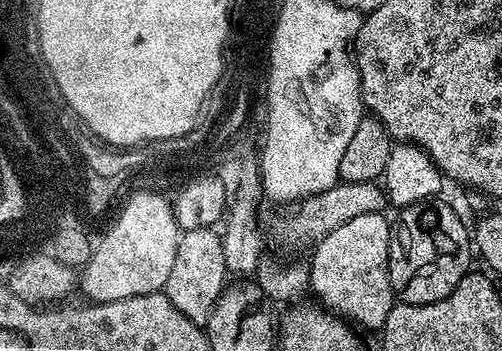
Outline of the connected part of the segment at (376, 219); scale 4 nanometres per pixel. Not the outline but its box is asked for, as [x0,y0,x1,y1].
[309,211,397,329]

